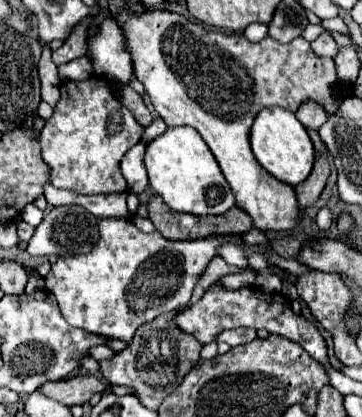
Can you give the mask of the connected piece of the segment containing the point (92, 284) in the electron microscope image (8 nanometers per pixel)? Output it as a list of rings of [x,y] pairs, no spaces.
[[[97,218],[97,226],[99,242],[93,246],[93,250],[87,254],[59,258],[51,266],[51,272],[45,276],[45,288],[57,298],[61,314],[71,326],[123,342],[131,342],[135,330],[141,324],[151,322],[165,312],[183,310],[193,294],[197,280],[205,274],[209,262],[217,256],[219,246],[223,246],[223,242],[241,242],[241,238],[227,238],[217,234],[203,240],[173,242],[165,240],[157,230],[145,234],[131,220],[125,218]]]

